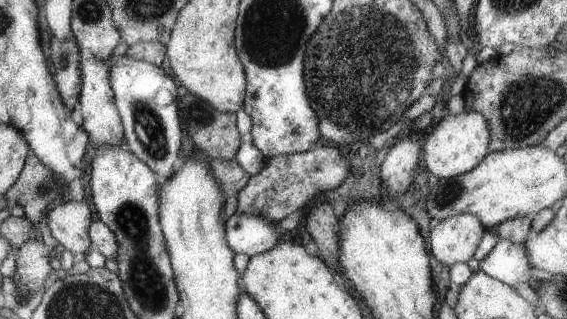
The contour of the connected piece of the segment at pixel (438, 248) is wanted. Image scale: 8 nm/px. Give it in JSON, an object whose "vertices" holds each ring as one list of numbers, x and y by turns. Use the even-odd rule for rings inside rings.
{"vertices":[[457,214,440,221,429,234,429,249,447,267,473,259,487,231,475,214]]}

